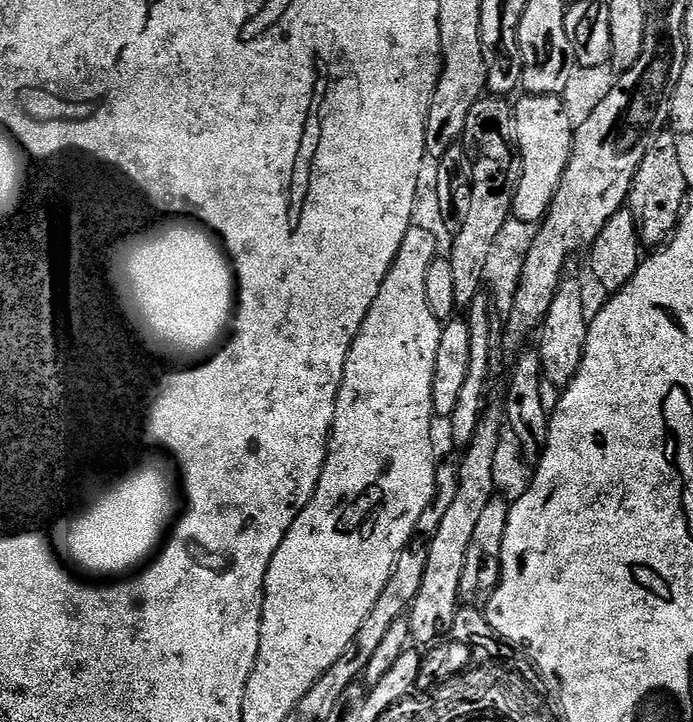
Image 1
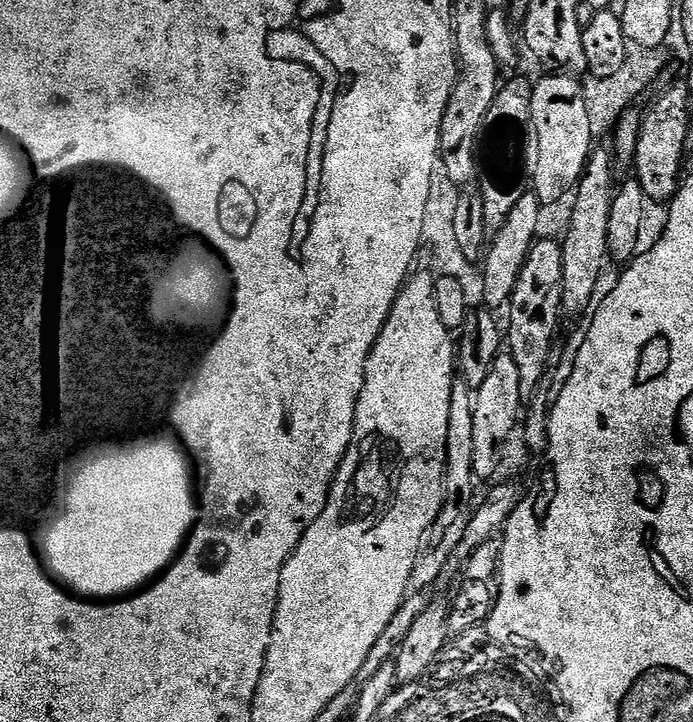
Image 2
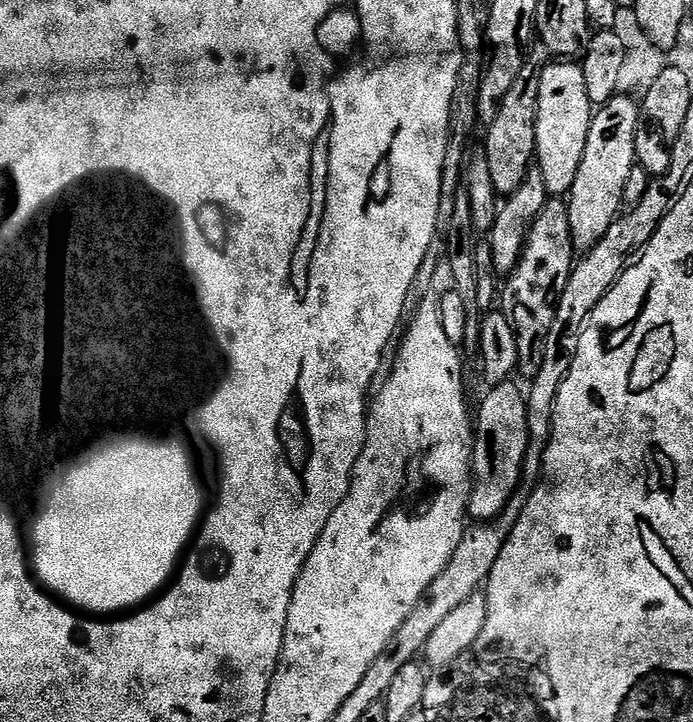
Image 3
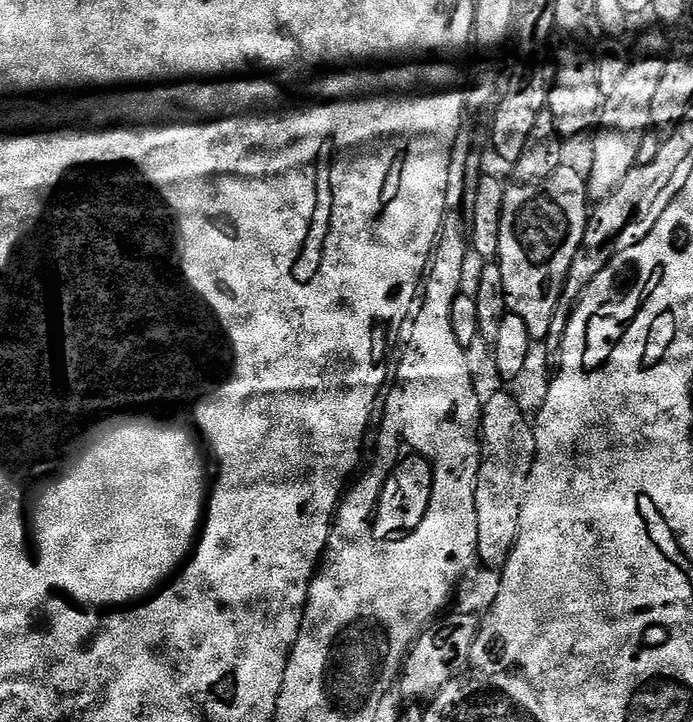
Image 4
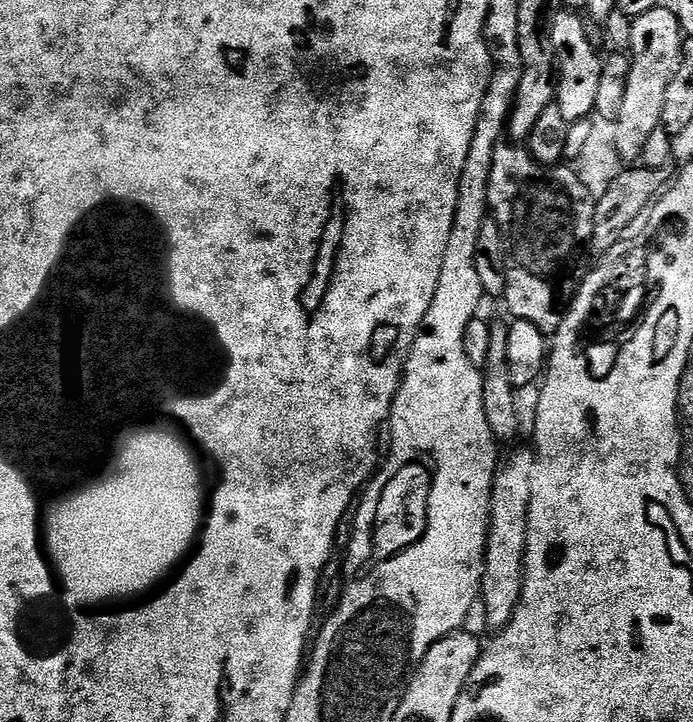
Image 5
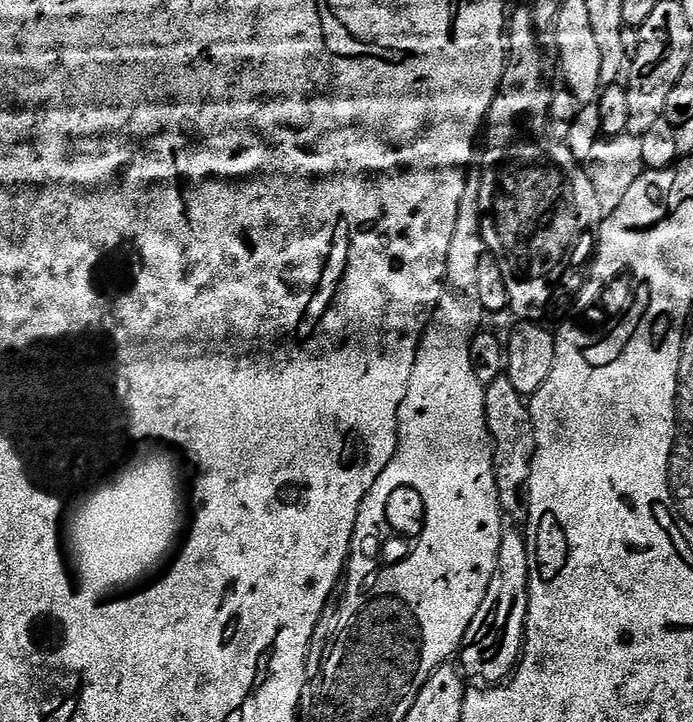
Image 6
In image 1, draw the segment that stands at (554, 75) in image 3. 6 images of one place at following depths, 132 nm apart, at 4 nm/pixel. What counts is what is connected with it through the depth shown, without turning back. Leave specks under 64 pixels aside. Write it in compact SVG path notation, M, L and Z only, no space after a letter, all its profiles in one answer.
M531 94L521 97L520 101L515 101L514 107L518 126L518 146L522 150L522 178L514 194L512 216L522 222L539 225L547 216L558 194L562 174L566 174L566 166L570 162L574 117L569 114L568 107L564 105L561 97Z

